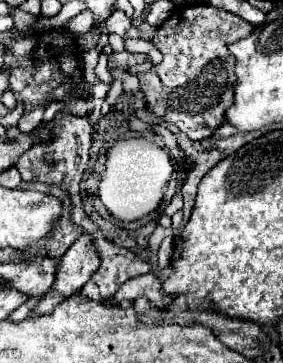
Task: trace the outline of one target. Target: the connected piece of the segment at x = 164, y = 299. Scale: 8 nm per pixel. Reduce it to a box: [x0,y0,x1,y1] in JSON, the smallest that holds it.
[110,272,170,308]

